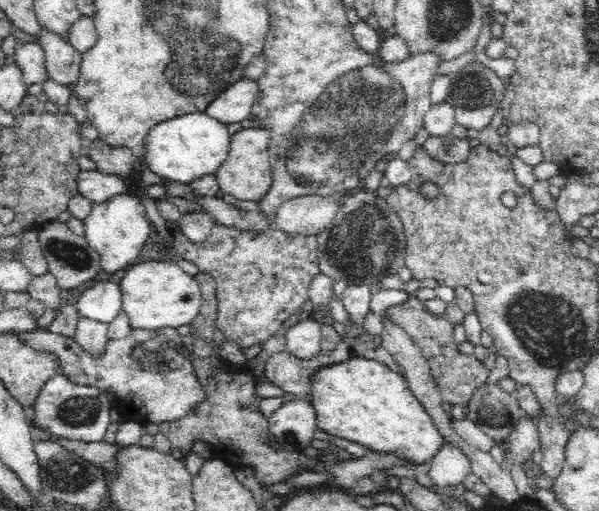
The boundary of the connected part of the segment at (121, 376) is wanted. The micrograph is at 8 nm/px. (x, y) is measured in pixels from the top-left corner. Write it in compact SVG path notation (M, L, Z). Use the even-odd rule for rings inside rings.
M163 328L156 330L131 329L126 338L108 341L105 353L100 357L92 357L91 354L82 350L79 343L73 337L65 337L51 333L49 330L37 332L21 332L17 334L25 344L30 345L37 352L53 354L60 361L63 375L80 386L93 386L100 390L110 390L118 396L118 408L132 410L134 414L130 420L146 425L149 422L162 423L182 419L192 406L204 400L204 388L200 385L193 370L190 352L182 343L182 335L174 328Z

